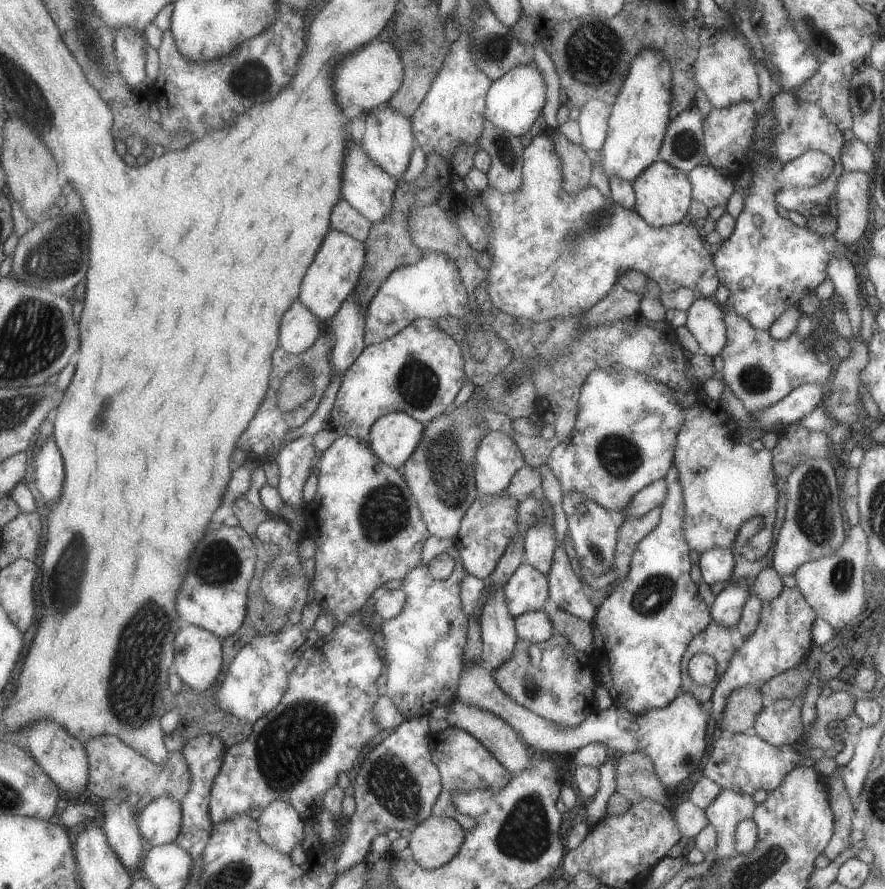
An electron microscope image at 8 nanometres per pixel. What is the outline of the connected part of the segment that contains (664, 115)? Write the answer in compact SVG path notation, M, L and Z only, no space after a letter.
M643 48L629 66L626 81L611 105L605 142L599 150L599 164L607 180L621 178L632 183L653 162L661 147L671 107L671 70L659 50Z

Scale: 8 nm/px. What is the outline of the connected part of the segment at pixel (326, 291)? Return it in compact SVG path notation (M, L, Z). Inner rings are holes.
M333 229L307 272L298 300L301 300L322 323L332 319L360 284L366 258L365 242Z

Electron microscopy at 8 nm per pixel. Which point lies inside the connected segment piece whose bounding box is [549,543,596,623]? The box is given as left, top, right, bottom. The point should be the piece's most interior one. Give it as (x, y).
(567, 592)

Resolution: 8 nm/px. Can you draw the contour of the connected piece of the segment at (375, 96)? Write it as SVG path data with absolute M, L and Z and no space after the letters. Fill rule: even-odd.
M369 42L369 46L363 46L355 54L349 54L335 68L335 98L339 100L339 106L343 110L357 106L364 113L368 110L373 111L378 107L387 105L394 98L394 95L403 88L405 78L406 64L403 63L403 56L399 50L394 48L394 44L391 42Z

